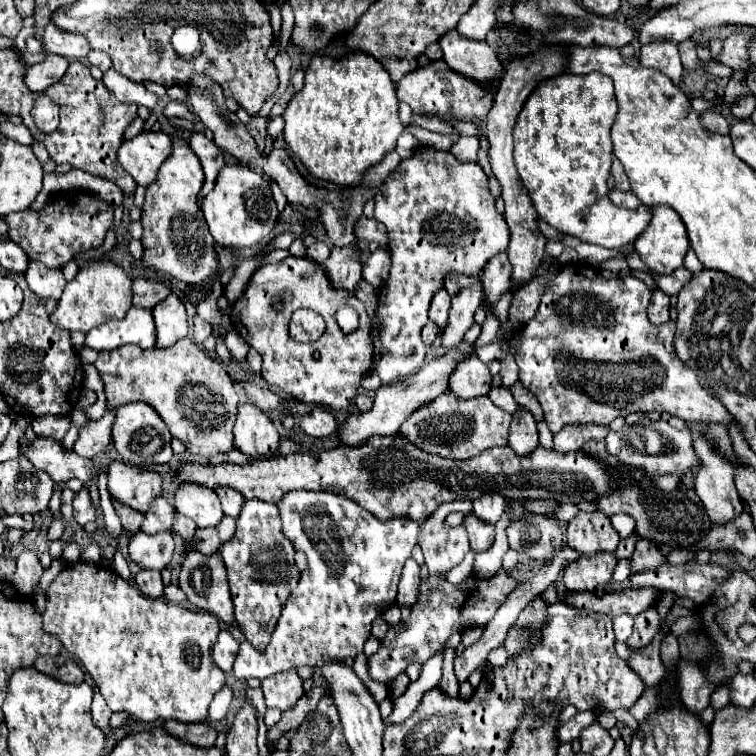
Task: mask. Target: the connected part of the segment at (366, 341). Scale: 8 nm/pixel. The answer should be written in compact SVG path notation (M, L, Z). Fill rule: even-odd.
M288 256L278 264L258 268L252 274L244 294L234 302L230 320L234 330L264 358L262 378L270 386L276 386L302 402L326 404L334 410L344 410L356 396L362 376L372 370L374 346L370 340L370 318L366 316L362 302L354 294L334 290L324 274L324 268L308 258ZM274 298L280 298L280 310L272 308ZM342 306L352 306L360 316L358 330L350 334L344 334L336 322L336 312ZM298 308L318 310L318 314L326 320L326 332L316 342L302 346L290 340L288 322L292 312ZM316 350L320 352L318 360L314 358Z

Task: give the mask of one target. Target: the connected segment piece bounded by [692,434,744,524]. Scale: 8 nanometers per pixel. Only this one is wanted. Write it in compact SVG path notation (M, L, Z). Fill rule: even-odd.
M692 434L692 444L702 464L694 490L704 502L712 524L726 524L744 508L736 486L732 486L732 462L724 462L720 454L712 454L712 446L700 434Z

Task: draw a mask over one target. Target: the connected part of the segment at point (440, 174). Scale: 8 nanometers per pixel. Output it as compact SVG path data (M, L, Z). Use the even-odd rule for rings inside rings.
M420 146L414 156L402 160L398 168L382 182L378 194L374 196L376 210L374 218L388 228L388 248L392 256L392 268L386 286L378 292L378 310L380 320L380 344L386 350L376 368L380 380L390 384L412 372L420 370L426 358L426 344L420 336L422 326L428 322L428 306L432 294L444 288L444 278L450 272L476 276L484 270L488 258L506 252L510 242L510 230L504 216L494 206L494 196L488 188L488 176L474 162L458 162L450 152L438 152L430 146Z

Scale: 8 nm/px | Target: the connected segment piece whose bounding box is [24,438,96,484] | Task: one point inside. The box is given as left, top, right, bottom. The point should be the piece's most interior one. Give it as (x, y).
(46, 454)

